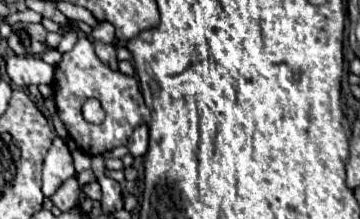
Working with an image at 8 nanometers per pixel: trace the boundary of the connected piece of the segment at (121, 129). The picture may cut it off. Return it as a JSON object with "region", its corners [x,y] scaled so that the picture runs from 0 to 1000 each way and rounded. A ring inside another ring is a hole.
{"region":[[[222,151],[200,233],[172,251],[172,279],[150,324],[150,443],[167,543],[178,553],[194,626],[217,653],[217,671],[244,708],[289,708],[294,689],[350,662],[367,598],[417,553],[417,498],[400,479],[389,388],[378,352],[344,342],[333,324],[300,315],[261,242],[256,187]],[[244,452],[272,452],[294,543],[278,571],[256,571],[228,534],[228,479]]]}

